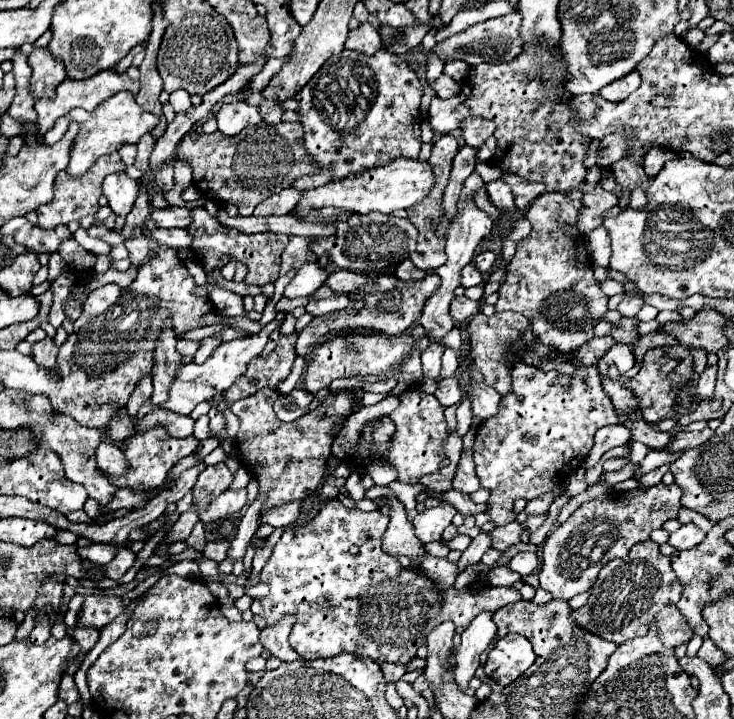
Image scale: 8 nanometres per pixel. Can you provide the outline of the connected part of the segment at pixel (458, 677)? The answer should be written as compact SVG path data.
M480 613L462 633L462 643L460 647L454 649L454 655L448 667L460 691L468 689L468 683L474 677L476 667L480 665L478 657L490 645L494 635L496 635L496 627L490 613Z

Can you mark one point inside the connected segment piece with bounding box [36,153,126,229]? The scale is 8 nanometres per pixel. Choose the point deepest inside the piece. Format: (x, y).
(74, 197)

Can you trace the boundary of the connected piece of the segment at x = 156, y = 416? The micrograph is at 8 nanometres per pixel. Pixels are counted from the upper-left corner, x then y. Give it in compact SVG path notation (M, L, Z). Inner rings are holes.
M154 409L146 413L142 419L134 421L136 431L150 431L156 425L162 425L172 437L188 437L194 431L194 419L186 415L178 415L166 409Z

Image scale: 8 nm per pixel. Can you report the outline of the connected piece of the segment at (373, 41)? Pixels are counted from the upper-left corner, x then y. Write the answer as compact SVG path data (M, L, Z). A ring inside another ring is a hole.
M362 23L358 29L348 33L346 49L354 49L364 55L372 55L380 49L380 33L370 23Z

